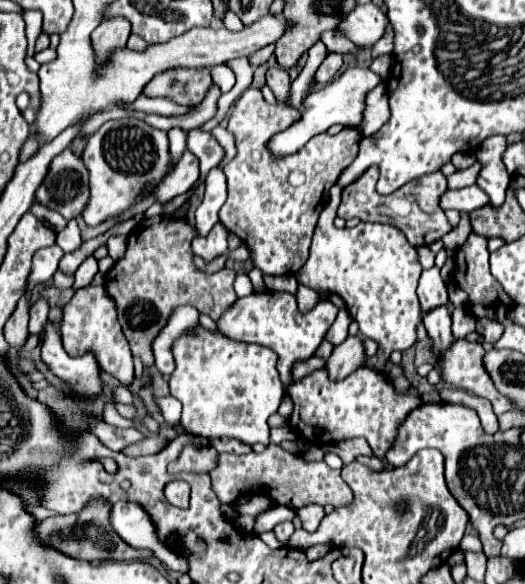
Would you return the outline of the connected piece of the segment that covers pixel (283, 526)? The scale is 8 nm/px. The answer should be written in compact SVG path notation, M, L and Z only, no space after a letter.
M281 522L281 524L277 524L275 528L273 528L273 532L275 532L275 536L277 536L277 540L281 540L283 544L289 540L289 536L293 534L293 522Z

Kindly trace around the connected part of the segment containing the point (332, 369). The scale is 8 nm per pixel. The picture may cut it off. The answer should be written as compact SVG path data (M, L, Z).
M347 336L345 342L335 346L325 368L333 380L343 380L345 376L361 368L365 362L367 362L367 354L363 340L359 336Z

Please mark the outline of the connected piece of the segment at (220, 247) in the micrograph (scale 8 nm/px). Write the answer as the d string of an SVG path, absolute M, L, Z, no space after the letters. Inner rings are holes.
M217 222L213 226L213 230L207 236L197 236L193 240L193 252L197 256L201 256L205 262L211 262L217 256L227 254L227 228Z

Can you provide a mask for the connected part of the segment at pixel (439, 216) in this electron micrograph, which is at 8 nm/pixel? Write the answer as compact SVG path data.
M371 166L359 180L355 180L347 188L343 188L341 204L339 204L337 214L345 220L357 216L365 222L391 224L391 226L403 230L407 240L413 246L427 246L427 244L439 240L441 236L445 236L451 230L451 226L445 218L445 212L439 208L439 196L447 190L447 178L441 172L411 180L411 182L407 182L405 186L401 186L399 190L395 190L389 196L377 194L377 190L375 190L377 178L379 178L379 168Z

